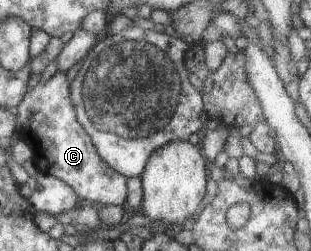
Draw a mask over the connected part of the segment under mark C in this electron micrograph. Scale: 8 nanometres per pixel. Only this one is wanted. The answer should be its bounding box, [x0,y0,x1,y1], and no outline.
[17,71,128,207]

